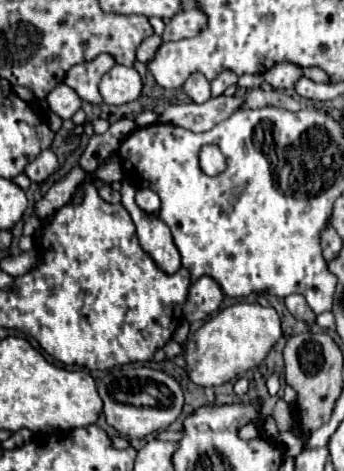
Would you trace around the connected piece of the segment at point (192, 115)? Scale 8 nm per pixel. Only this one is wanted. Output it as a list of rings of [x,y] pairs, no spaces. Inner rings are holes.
[[[212,97],[202,105],[188,103],[188,105],[170,105],[160,115],[160,123],[170,123],[176,127],[184,127],[194,133],[210,131],[220,121],[228,119],[236,109],[240,109],[242,97]]]

